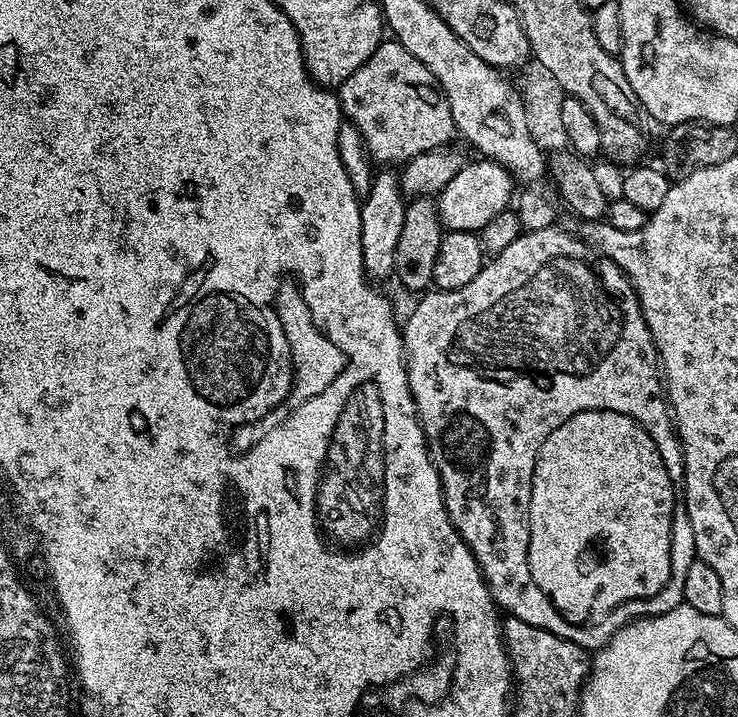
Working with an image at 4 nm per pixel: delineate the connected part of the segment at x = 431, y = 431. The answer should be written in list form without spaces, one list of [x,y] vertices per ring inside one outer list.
[[[553,226],[546,230],[534,230],[524,232],[517,240],[510,242],[506,250],[495,253],[485,263],[484,269],[474,278],[474,282],[466,282],[458,290],[441,292],[428,290],[419,297],[420,300],[412,308],[408,321],[402,324],[402,339],[408,365],[408,385],[414,398],[416,417],[420,419],[420,426],[424,431],[424,440],[428,444],[428,453],[434,462],[434,466],[440,475],[440,489],[444,492],[444,505],[450,514],[453,526],[458,534],[466,542],[466,546],[472,551],[480,574],[484,577],[484,583],[492,591],[492,599],[501,609],[505,608],[508,616],[516,616],[524,622],[530,622],[532,626],[550,630],[567,640],[573,640],[585,650],[596,650],[603,645],[610,635],[610,628],[600,624],[597,628],[583,628],[583,623],[573,622],[564,613],[552,605],[547,593],[543,592],[534,580],[534,574],[530,570],[528,551],[530,550],[530,498],[532,497],[532,479],[536,469],[536,459],[540,456],[540,447],[546,438],[558,426],[562,426],[571,416],[577,416],[580,412],[617,412],[626,414],[637,420],[640,425],[654,438],[654,442],[663,455],[666,472],[673,478],[683,475],[683,456],[680,453],[680,439],[676,437],[676,430],[672,422],[672,413],[668,407],[666,393],[662,383],[662,373],[656,354],[656,344],[652,340],[650,330],[644,321],[644,315],[640,309],[640,299],[636,291],[632,289],[628,276],[609,260],[597,254],[579,235],[571,236],[563,232],[560,226]]]

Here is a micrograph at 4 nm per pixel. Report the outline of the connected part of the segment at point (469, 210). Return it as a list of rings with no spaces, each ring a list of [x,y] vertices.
[[[476,158],[473,164],[465,163],[458,170],[450,182],[440,192],[438,197],[438,211],[440,213],[441,225],[449,232],[475,232],[479,233],[494,214],[505,211],[508,204],[513,203],[514,192],[512,196],[512,187],[514,181],[512,176],[492,160]]]

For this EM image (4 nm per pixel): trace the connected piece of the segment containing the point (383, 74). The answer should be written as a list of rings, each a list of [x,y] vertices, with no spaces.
[[[394,38],[380,41],[374,54],[340,84],[338,95],[343,119],[360,131],[365,150],[380,166],[403,165],[418,154],[451,145],[452,136],[457,135],[448,99],[431,70]]]

